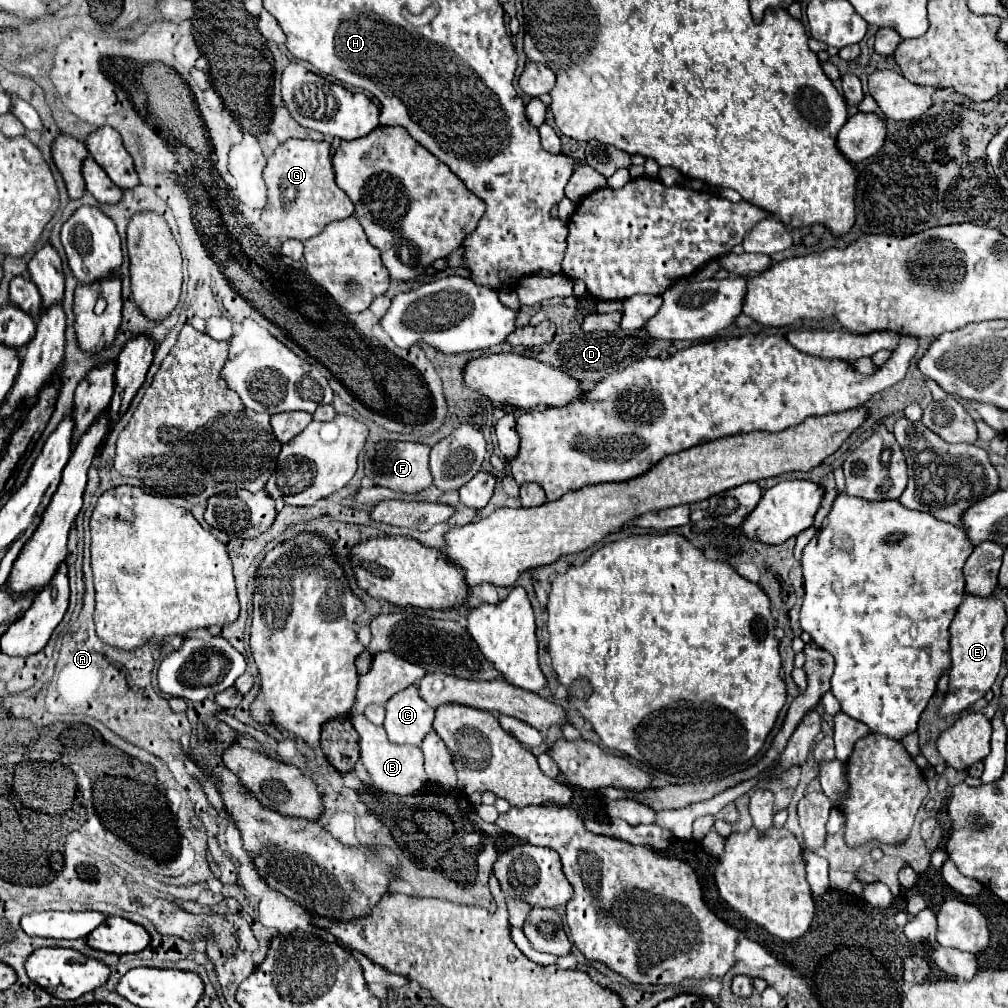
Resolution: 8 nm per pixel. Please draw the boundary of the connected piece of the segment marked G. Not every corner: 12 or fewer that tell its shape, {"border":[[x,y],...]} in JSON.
{"border":[[331,144],[267,158],[265,236],[303,242],[353,214]]}

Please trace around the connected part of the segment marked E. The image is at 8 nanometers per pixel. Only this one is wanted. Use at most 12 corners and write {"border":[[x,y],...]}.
{"border":[[965,594],[941,716],[985,696],[1003,664],[1003,602]]}

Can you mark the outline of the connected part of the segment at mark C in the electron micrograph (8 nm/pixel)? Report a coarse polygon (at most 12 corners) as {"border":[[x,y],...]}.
{"border":[[417,686],[385,704],[385,730],[395,744],[419,746],[435,710]]}

